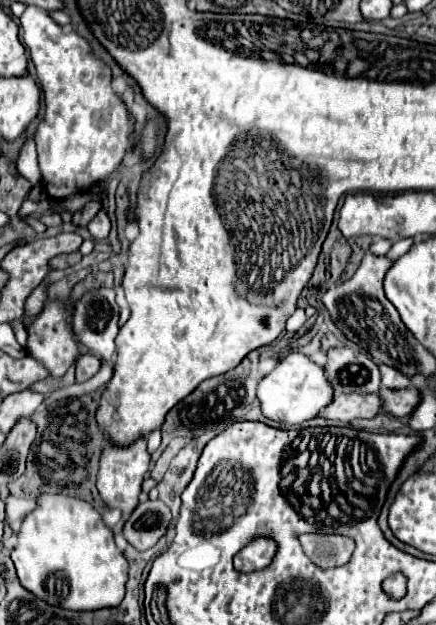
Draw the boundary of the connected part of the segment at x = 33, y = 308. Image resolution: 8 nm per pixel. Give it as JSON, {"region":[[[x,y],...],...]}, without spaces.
{"region":[[[39,285],[31,297],[29,297],[29,303],[27,303],[27,315],[35,315],[41,311],[41,299],[45,299],[45,285]]]}

